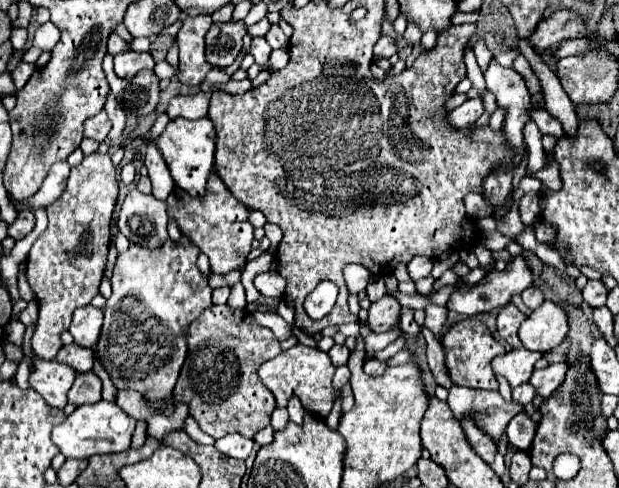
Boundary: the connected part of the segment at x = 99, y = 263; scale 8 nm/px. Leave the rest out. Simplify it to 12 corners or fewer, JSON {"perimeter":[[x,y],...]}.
{"perimeter":[[92,153],[46,209],[26,277],[32,349],[54,359],[74,309],[98,293],[118,199]]}

